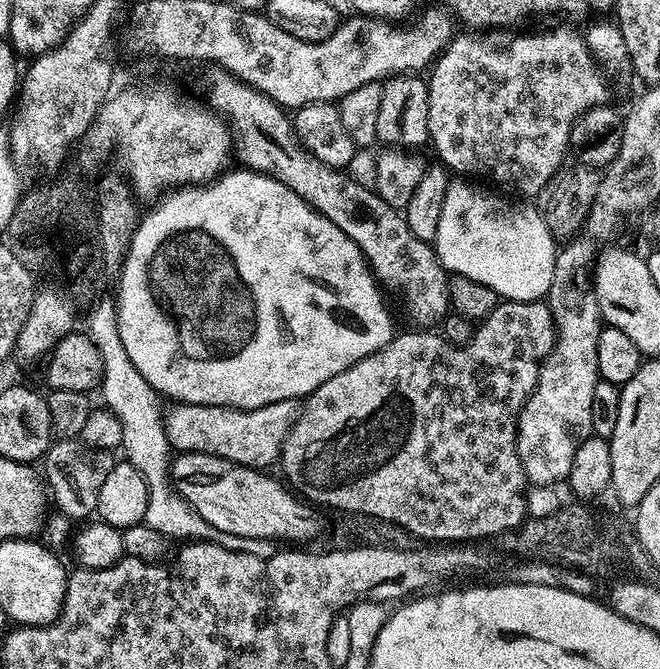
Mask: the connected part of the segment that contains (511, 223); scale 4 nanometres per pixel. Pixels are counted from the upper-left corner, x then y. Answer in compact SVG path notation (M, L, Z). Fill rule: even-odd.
M464 180L460 188L468 192L456 192L452 200L445 197L442 215L438 220L438 234L432 241L437 260L451 275L462 276L476 281L496 292L497 297L512 301L541 301L547 297L550 283L553 282L554 262L558 244L555 244L553 231L545 215L524 200L508 200L484 190L477 183Z

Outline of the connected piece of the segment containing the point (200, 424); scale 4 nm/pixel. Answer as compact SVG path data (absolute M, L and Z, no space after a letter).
M283 400L267 404L261 408L227 408L226 406L209 406L209 404L182 404L177 403L173 412L166 416L168 442L177 453L201 452L218 458L226 458L230 462L238 462L247 468L267 469L281 459L284 444L288 435L296 427L301 415L302 404L300 400Z

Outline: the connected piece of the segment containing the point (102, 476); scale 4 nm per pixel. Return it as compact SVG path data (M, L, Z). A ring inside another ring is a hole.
M79 438L57 439L42 457L42 465L44 464L42 476L46 481L46 488L51 499L52 496L56 499L57 506L55 507L76 522L83 516L90 515L91 517L96 511L98 494L101 493L101 487L105 485L106 476L110 473L113 463L112 452L103 452L97 448L86 446Z

